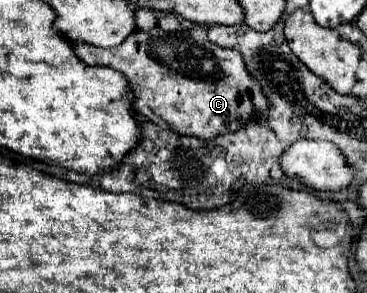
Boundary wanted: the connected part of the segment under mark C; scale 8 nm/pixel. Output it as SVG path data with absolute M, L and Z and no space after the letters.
M155 26L149 32L135 32L127 42L121 42L115 48L97 48L91 44L77 44L75 54L89 66L107 66L121 72L127 82L133 98L135 114L143 116L145 120L161 126L163 130L173 130L177 134L191 134L197 138L215 138L223 132L239 130L247 120L259 118L259 114L267 108L267 98L263 96L259 82L255 82L243 64L243 58L237 50L219 48L211 44L205 36L203 28L193 28L185 32L165 32Z

